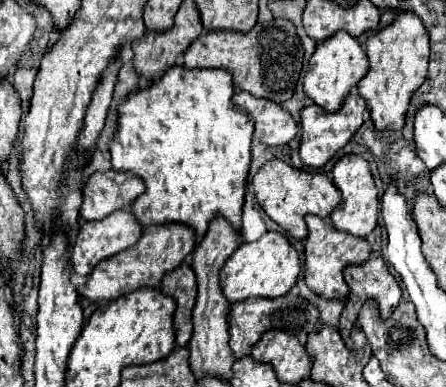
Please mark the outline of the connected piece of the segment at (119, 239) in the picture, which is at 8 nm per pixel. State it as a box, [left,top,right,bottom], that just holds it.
[71,208,143,276]

